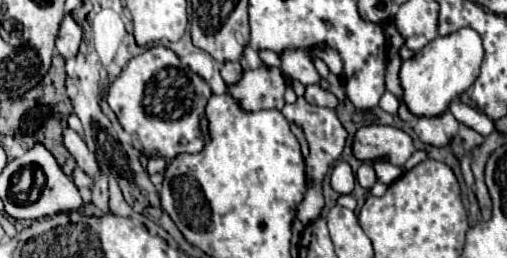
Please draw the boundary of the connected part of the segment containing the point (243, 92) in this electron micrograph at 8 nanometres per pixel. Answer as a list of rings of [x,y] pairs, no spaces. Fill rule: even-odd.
[[[258,67],[258,69],[250,69],[250,71],[244,71],[242,79],[238,83],[232,83],[228,85],[228,95],[232,99],[238,101],[240,109],[246,111],[246,113],[254,113],[254,111],[260,111],[260,109],[282,109],[286,105],[284,101],[284,91],[292,87],[292,91],[302,97],[304,91],[306,91],[306,85],[302,85],[300,81],[292,81],[292,85],[286,83],[286,77],[284,73],[278,69],[278,67]]]

